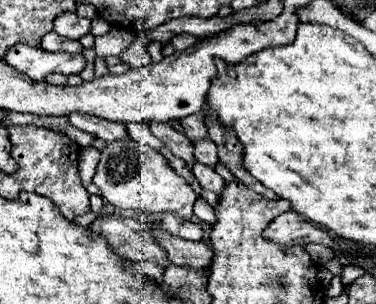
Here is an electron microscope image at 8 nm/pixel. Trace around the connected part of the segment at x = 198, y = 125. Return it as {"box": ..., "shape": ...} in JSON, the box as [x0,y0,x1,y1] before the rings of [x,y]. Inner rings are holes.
{"box":[180,112,208,140],"shape":[[[196,112],[192,116],[184,116],[184,120],[180,120],[180,126],[184,128],[184,134],[190,140],[200,140],[200,138],[208,138],[208,130],[204,126],[204,114]]]}

